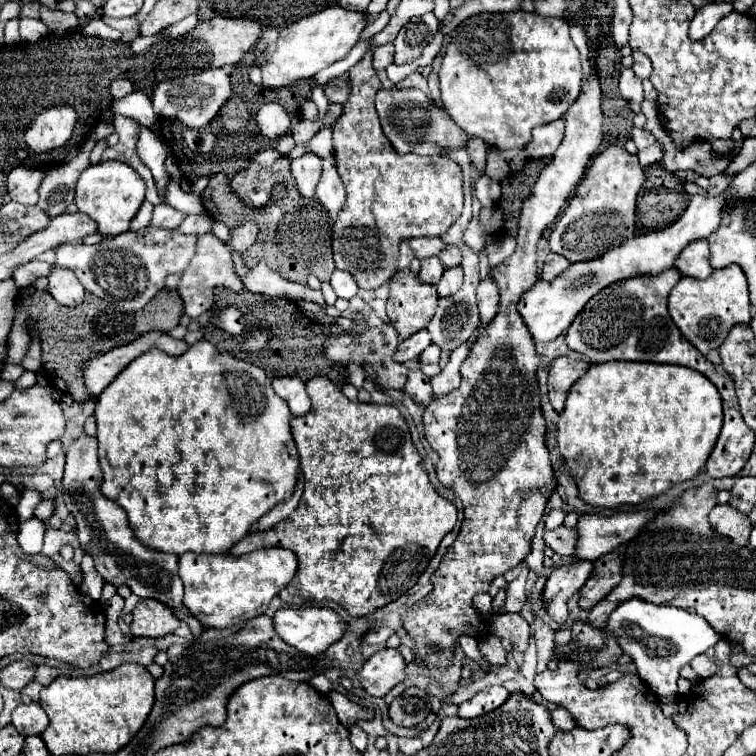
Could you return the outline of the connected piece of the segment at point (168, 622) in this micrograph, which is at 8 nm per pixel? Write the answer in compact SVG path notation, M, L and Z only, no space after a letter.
M139 599L133 609L131 633L135 637L163 637L179 627L179 619L169 607L155 599Z

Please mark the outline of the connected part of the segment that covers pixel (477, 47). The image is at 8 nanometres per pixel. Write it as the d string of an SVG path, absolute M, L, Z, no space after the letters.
M515 11L515 13L477 13L469 19L465 19L461 25L457 25L451 33L451 41L449 45L445 45L445 51L441 55L441 69L439 69L439 81L441 81L441 101L445 105L445 109L449 111L449 115L453 117L453 121L467 131L469 135L477 135L481 137L487 145L491 145L497 151L511 151L511 149L525 149L525 145L531 139L531 129L551 123L555 119L561 119L565 115L565 111L573 105L573 101L579 95L579 87L581 87L581 57L577 47L571 41L569 35L569 25L563 19L557 17L541 17L537 13L527 13L527 11Z

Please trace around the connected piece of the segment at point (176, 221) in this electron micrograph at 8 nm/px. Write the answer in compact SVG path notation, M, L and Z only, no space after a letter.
M161 203L161 205L157 205L155 211L153 211L151 225L165 227L165 229L177 229L185 217L187 217L187 213L177 211L177 209L173 209L171 205L167 205L167 203Z

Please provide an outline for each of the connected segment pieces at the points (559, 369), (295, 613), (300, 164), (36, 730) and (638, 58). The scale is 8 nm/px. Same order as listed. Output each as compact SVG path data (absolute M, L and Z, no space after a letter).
M557 357L549 365L549 401L555 411L561 411L569 393L569 387L587 373L589 363L575 361L569 357Z
M285 607L285 609L279 609L273 617L273 627L285 643L297 647L299 651L303 651L307 655L325 653L327 647L331 643L339 641L347 631L347 625L341 621L339 613L329 607Z
M305 153L303 157L291 161L291 173L297 181L299 193L303 197L313 197L317 179L321 175L321 159L313 153Z
M21 703L19 707L13 709L13 725L23 737L41 735L49 725L49 717L39 703L29 703L29 705Z
M633 51L633 59L635 59L635 61L633 61L633 71L635 71L635 75L637 75L639 79L647 79L647 77L651 75L651 69L653 69L649 57L643 55L641 51Z

